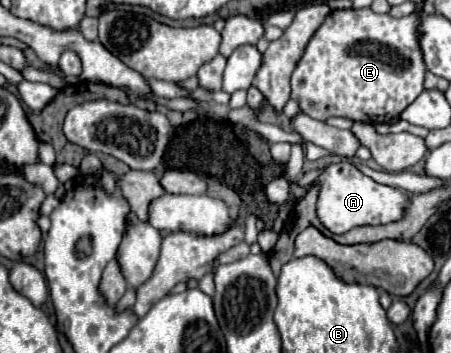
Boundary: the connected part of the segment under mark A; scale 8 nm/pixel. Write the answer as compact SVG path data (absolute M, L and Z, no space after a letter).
M338 161L324 169L318 183L322 185L318 197L318 217L332 233L340 235L356 225L384 225L398 221L404 215L404 205L408 203L408 193L380 185L370 177L364 177L352 163Z

